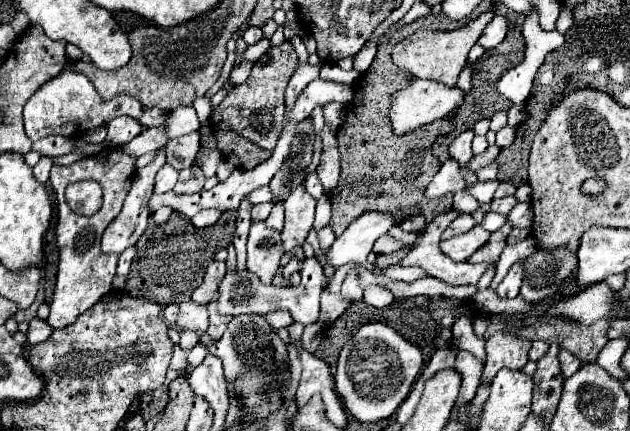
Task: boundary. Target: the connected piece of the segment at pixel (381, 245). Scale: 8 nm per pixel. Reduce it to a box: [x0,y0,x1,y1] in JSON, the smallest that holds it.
[374,234,408,254]

